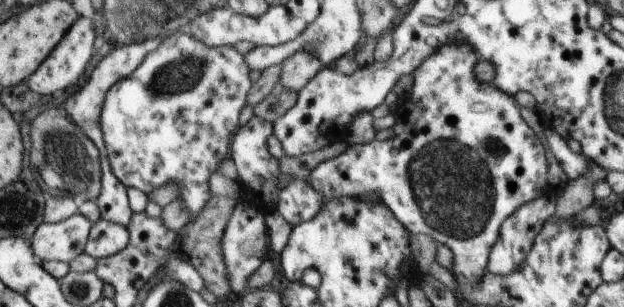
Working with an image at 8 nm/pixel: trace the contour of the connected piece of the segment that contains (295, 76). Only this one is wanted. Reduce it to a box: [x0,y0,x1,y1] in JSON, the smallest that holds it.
[279,51,324,92]

